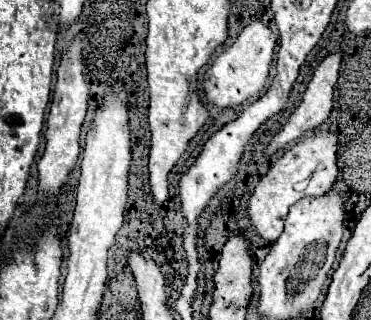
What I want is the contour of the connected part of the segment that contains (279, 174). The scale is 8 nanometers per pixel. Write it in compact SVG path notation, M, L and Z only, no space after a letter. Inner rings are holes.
M326 130L320 134L308 134L304 140L296 142L276 164L272 164L272 168L260 180L248 202L248 218L262 238L274 242L282 234L284 220L294 202L304 196L322 196L332 188L340 170L336 154L338 134Z

